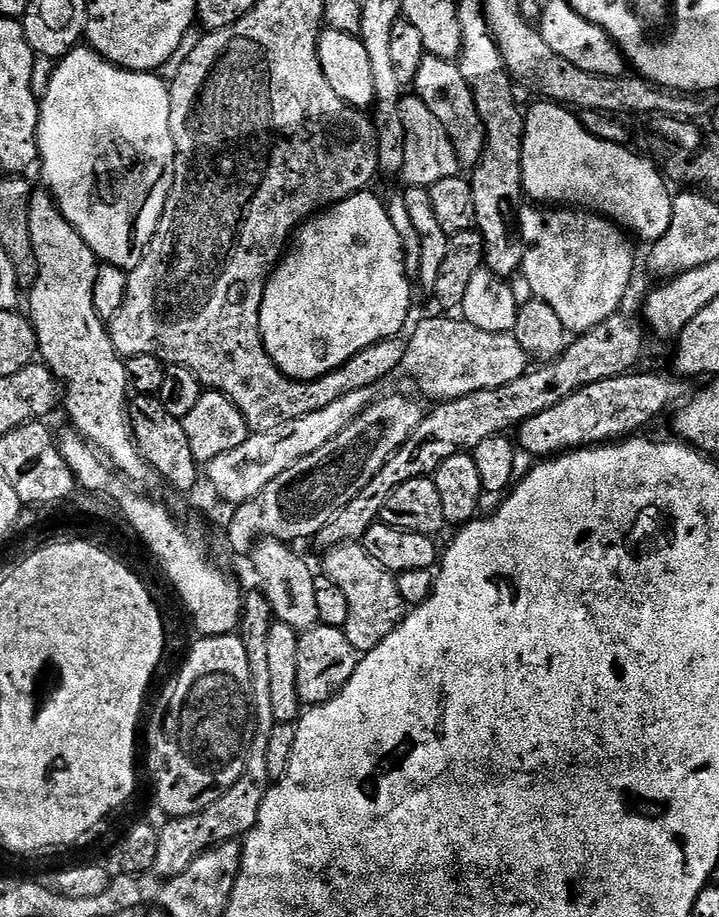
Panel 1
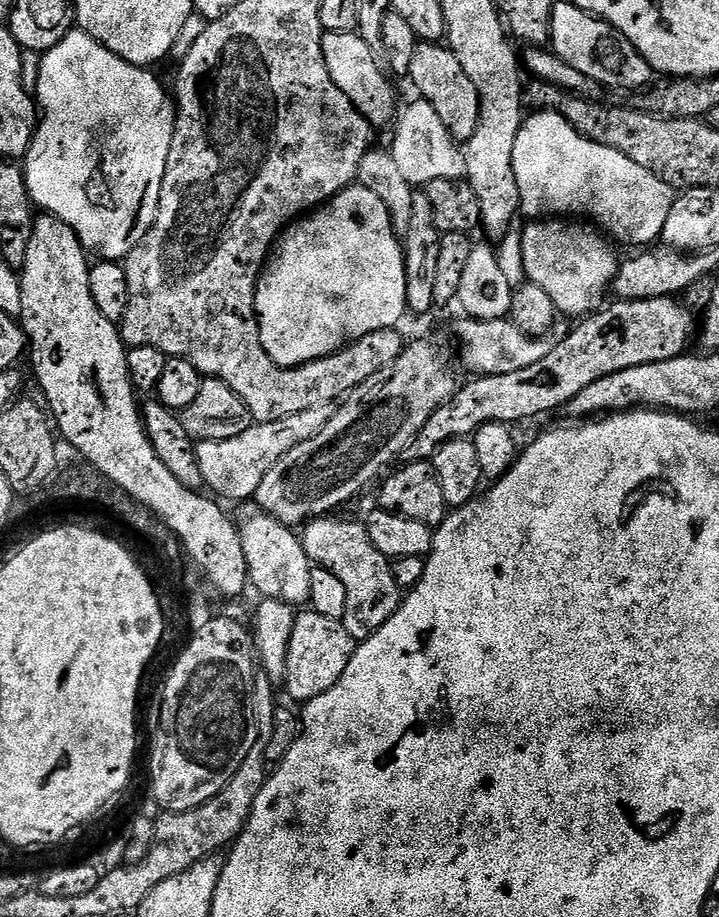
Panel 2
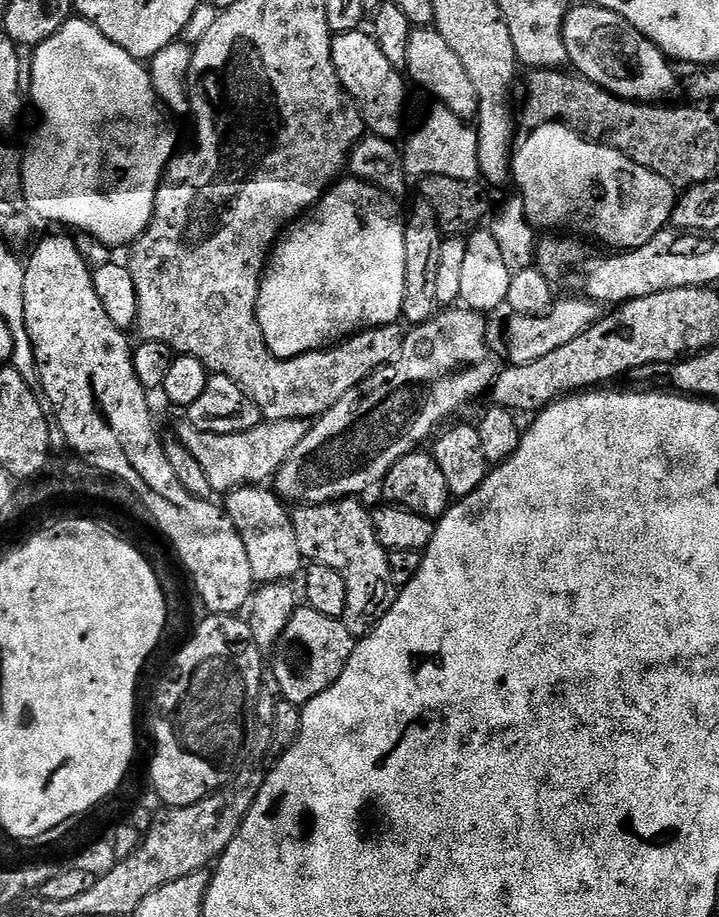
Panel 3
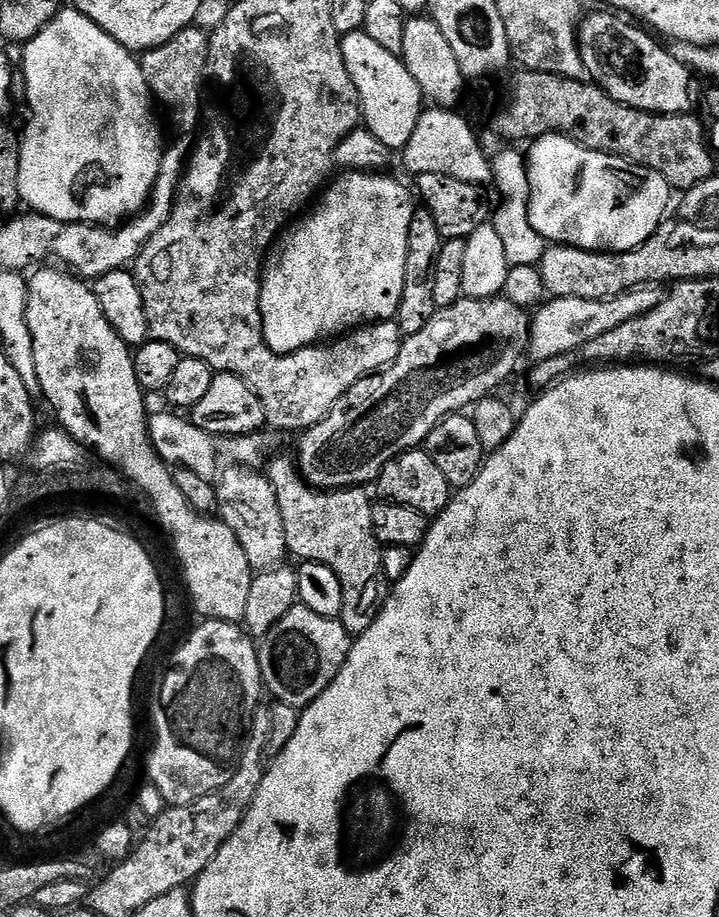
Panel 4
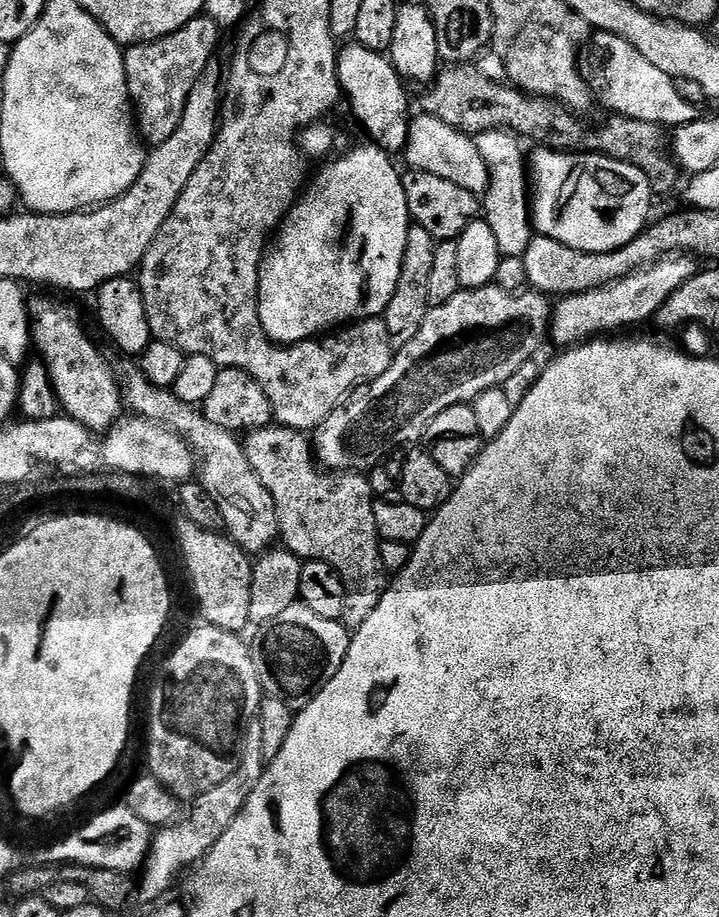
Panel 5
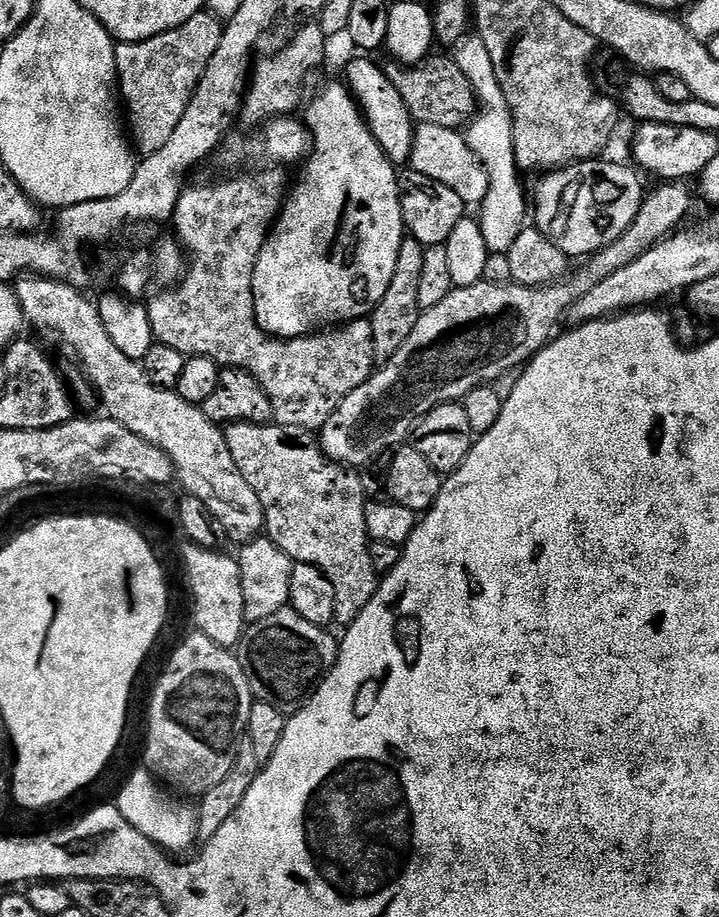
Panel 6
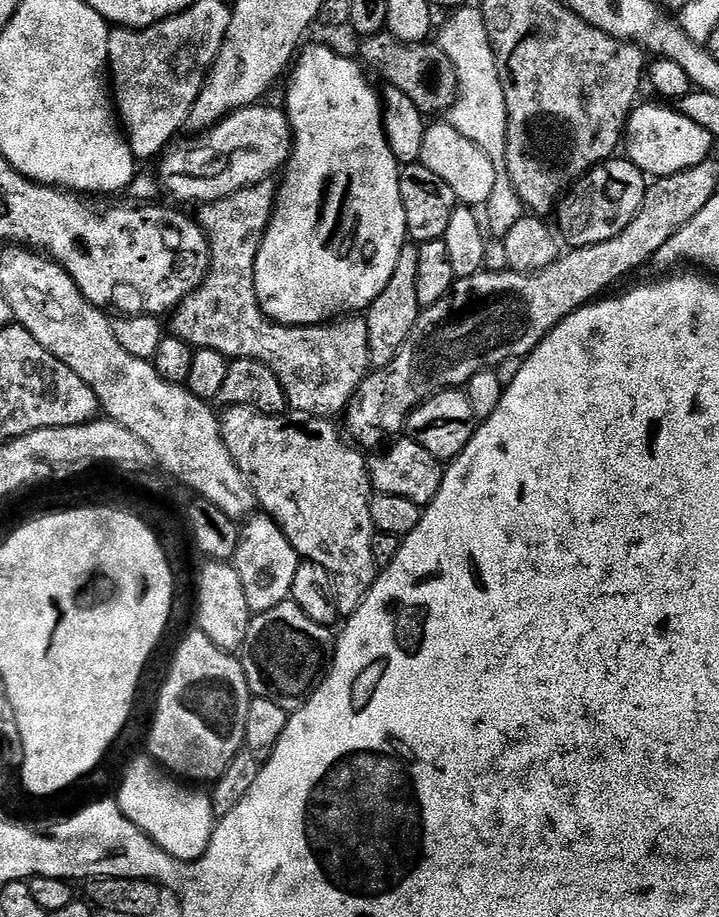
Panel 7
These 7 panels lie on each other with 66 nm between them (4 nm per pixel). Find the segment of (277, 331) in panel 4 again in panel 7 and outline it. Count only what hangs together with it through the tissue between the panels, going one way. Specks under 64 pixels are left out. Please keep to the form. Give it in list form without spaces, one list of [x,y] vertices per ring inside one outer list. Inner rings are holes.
[[[310,44],[299,49],[291,65],[290,75],[287,77],[287,80],[289,79],[288,93],[284,96],[282,107],[287,112],[288,121],[292,127],[290,133],[292,152],[288,155],[288,162],[282,169],[284,181],[279,181],[276,205],[272,207],[272,217],[266,234],[262,238],[262,246],[258,250],[258,258],[254,266],[256,297],[261,310],[276,323],[287,324],[293,328],[302,328],[309,324],[327,324],[337,318],[344,318],[349,314],[360,314],[367,310],[374,302],[374,298],[378,298],[378,294],[386,290],[386,282],[390,282],[390,274],[394,274],[394,266],[398,266],[398,254],[402,254],[405,243],[409,239],[406,210],[402,206],[402,190],[400,189],[401,165],[396,163],[388,145],[388,135],[384,133],[381,97],[368,85],[368,80],[364,77],[365,69],[355,59],[352,61],[350,57],[343,56],[342,53],[335,52],[324,44]]]

